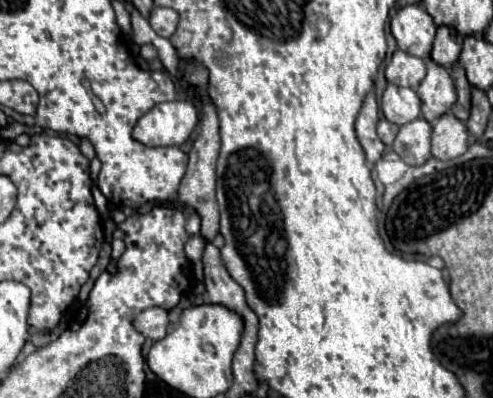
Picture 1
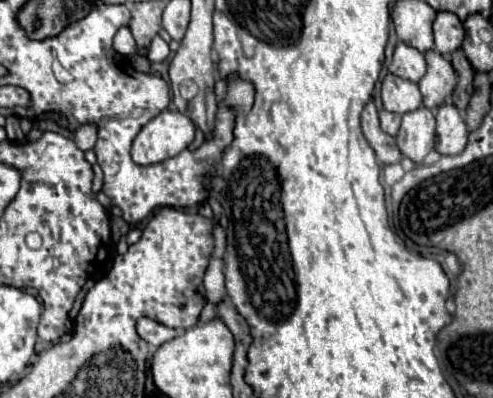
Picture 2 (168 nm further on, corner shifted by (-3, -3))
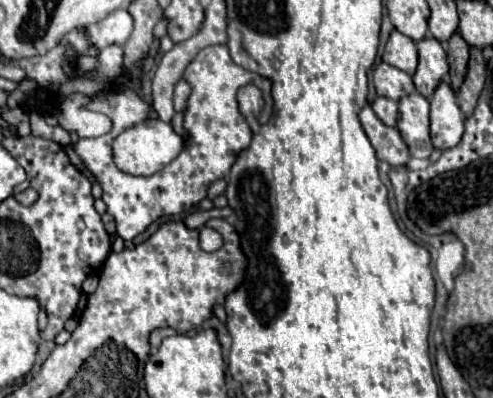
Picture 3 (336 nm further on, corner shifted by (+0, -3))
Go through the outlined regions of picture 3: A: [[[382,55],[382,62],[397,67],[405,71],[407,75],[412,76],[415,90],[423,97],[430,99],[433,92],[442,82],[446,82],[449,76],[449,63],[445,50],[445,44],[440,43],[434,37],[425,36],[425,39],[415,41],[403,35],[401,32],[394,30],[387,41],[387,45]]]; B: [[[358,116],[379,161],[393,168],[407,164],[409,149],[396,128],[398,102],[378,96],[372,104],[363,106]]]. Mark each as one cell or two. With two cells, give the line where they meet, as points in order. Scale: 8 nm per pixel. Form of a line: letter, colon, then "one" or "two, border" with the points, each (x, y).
A: two, border (416, 43), (417, 66), (416, 71), (411, 75)
B: two, border (371, 104), (372, 111), (382, 122), (389, 126), (395, 126)

